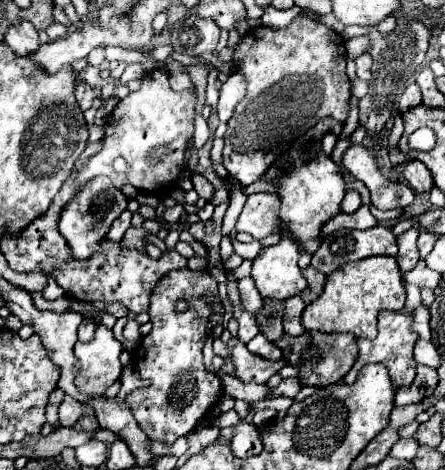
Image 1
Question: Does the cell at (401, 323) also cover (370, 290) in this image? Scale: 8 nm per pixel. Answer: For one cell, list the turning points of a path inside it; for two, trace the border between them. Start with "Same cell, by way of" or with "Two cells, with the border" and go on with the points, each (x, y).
Two cells, with the border (356, 339), (374, 340), (377, 337), (379, 312), (382, 312), (383, 310), (395, 312), (403, 311)

